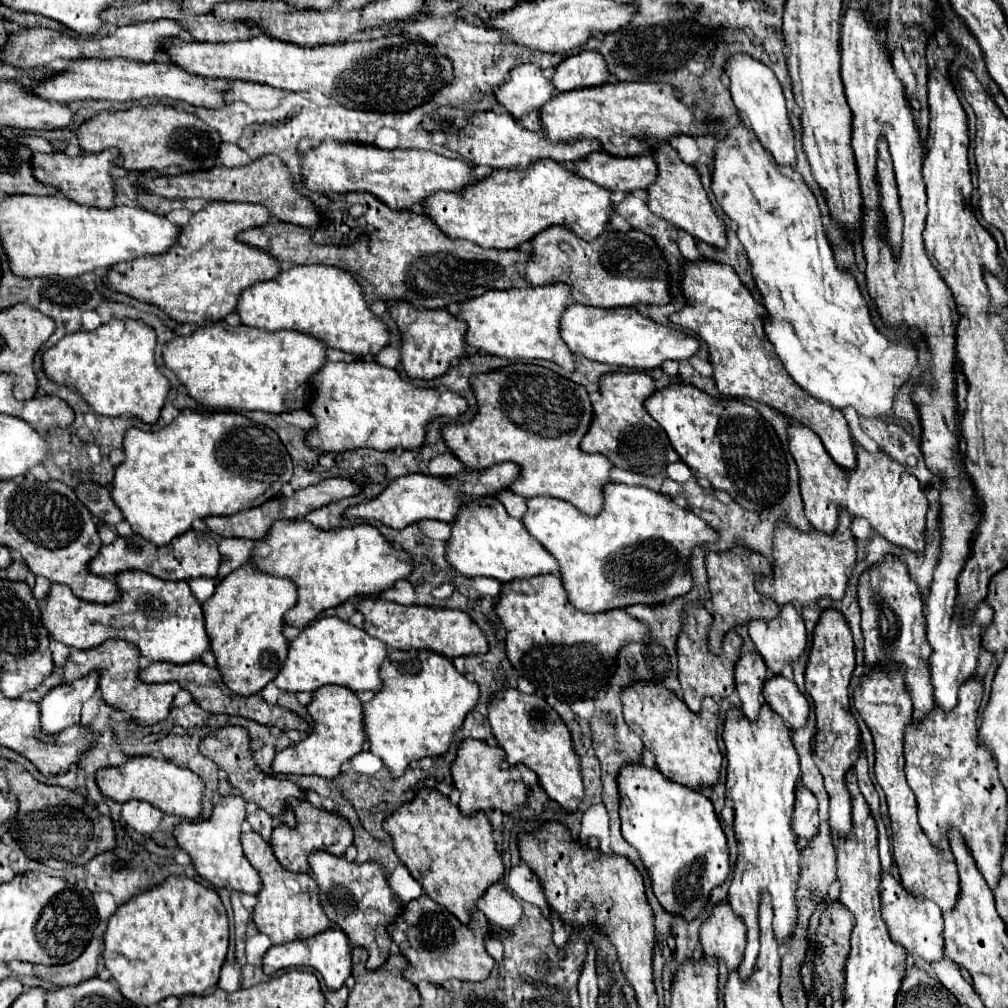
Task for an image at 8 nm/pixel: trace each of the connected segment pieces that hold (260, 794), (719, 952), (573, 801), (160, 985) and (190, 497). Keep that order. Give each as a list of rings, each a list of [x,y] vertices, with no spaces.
[[[225,726],[225,728],[219,728],[217,732],[211,732],[209,736],[205,736],[205,740],[201,740],[201,744],[199,744],[199,752],[205,758],[211,758],[221,770],[227,772],[227,780],[229,780],[231,788],[237,790],[245,802],[255,802],[259,808],[263,808],[267,814],[277,818],[281,824],[295,826],[293,810],[291,810],[291,806],[285,804],[285,800],[289,796],[303,798],[301,788],[295,786],[289,780],[277,780],[273,776],[263,774],[259,770],[259,766],[255,764],[255,760],[253,760],[253,754],[249,750],[249,742],[251,742],[251,738],[247,736],[245,728],[241,728],[241,726]]]
[[[721,900],[719,904],[715,904],[711,916],[701,924],[701,944],[703,944],[703,952],[709,958],[723,958],[727,968],[737,968],[743,960],[743,950],[745,950],[745,922],[733,912],[731,904],[727,900]]]
[[[505,688],[495,692],[487,704],[487,720],[497,744],[507,754],[507,762],[523,762],[537,774],[539,784],[549,798],[559,802],[563,810],[575,812],[585,796],[585,788],[579,772],[579,756],[573,750],[571,734],[561,716],[543,698],[523,694],[515,688]]]
[[[169,876],[155,888],[133,896],[109,918],[103,960],[123,996],[149,1006],[169,996],[211,992],[217,986],[227,944],[227,914],[217,892],[191,878]]]
[[[181,410],[179,416],[165,428],[157,430],[157,432],[145,432],[145,430],[139,430],[139,428],[129,428],[125,432],[125,440],[123,440],[123,454],[125,454],[125,460],[115,468],[115,476],[113,476],[113,502],[117,504],[117,508],[121,510],[123,518],[131,524],[133,532],[143,536],[145,540],[161,546],[161,544],[169,544],[175,536],[187,532],[191,528],[191,522],[193,518],[207,518],[207,516],[231,516],[235,512],[241,512],[241,510],[249,510],[249,508],[255,508],[259,504],[263,504],[265,500],[271,500],[279,494],[281,486],[287,484],[293,476],[293,464],[291,464],[291,458],[285,450],[285,446],[281,444],[279,436],[267,428],[267,426],[261,426],[249,418],[245,418],[243,414],[237,414],[237,412],[195,412],[195,410]]]

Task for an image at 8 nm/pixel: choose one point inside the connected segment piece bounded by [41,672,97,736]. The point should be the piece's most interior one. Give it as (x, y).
(61, 708)

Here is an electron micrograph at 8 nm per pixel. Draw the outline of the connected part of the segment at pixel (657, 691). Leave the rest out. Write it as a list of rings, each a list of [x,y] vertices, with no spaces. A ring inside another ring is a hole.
[[[641,680],[629,684],[621,692],[621,704],[625,722],[633,732],[639,734],[643,746],[653,752],[657,768],[669,780],[695,790],[701,790],[703,786],[713,786],[717,782],[723,756],[715,738],[719,708],[713,698],[705,698],[701,704],[701,712],[695,714],[663,684]]]

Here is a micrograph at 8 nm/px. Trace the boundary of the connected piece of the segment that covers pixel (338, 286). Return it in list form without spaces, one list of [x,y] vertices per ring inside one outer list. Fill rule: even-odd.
[[[291,266],[277,278],[253,284],[241,292],[235,312],[241,324],[261,330],[297,330],[325,342],[329,348],[349,352],[357,358],[371,358],[389,344],[389,330],[375,318],[355,278],[333,266]]]

